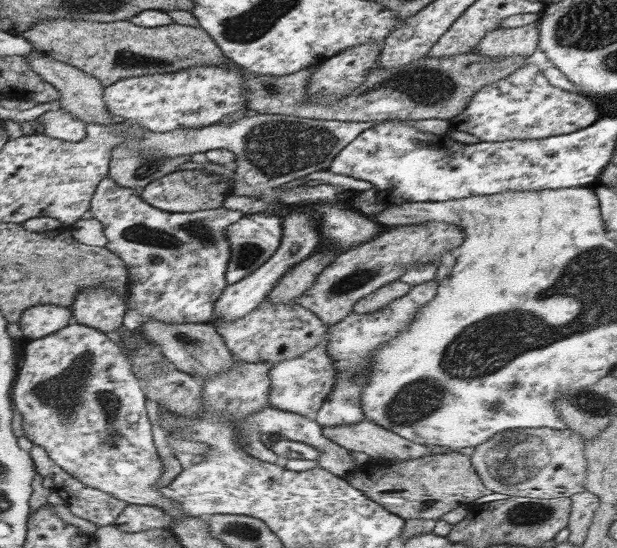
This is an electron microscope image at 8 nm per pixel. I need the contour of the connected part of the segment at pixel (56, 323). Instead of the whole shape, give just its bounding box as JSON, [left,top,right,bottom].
[20,305,74,340]

